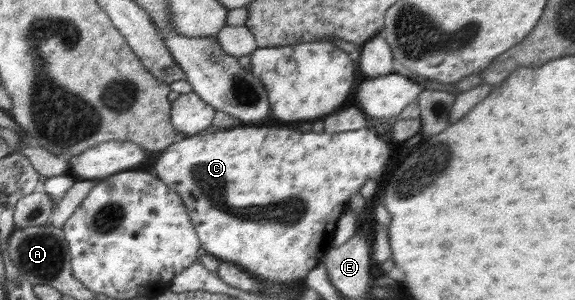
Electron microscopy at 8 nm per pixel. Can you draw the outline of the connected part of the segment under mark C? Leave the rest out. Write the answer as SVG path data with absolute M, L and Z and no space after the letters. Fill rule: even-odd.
M271 123L263 126L242 125L227 130L209 129L192 136L180 139L158 152L157 162L151 165L153 173L172 190L178 193L183 206L187 209L191 226L198 235L201 248L207 254L217 257L221 262L229 262L249 275L266 282L303 281L306 275L321 263L322 258L331 248L335 224L344 210L349 209L349 198L360 191L361 186L368 179L379 179L389 164L391 154L390 145L383 141L374 130L361 128L355 131L341 131L341 133L315 133L311 131L297 131L297 129L283 129Z

